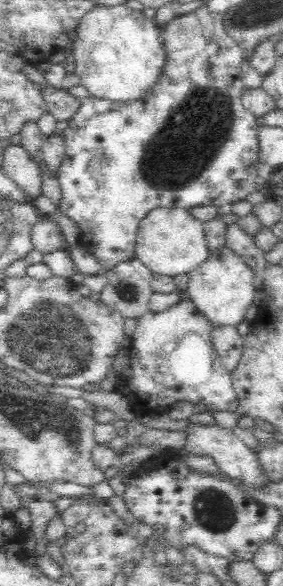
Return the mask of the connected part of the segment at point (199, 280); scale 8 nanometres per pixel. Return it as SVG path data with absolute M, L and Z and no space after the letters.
M221 247L217 251L208 251L205 263L192 269L184 298L193 303L197 312L201 314L213 328L235 327L245 321L247 310L253 304L255 295L254 271L242 263L232 251Z

